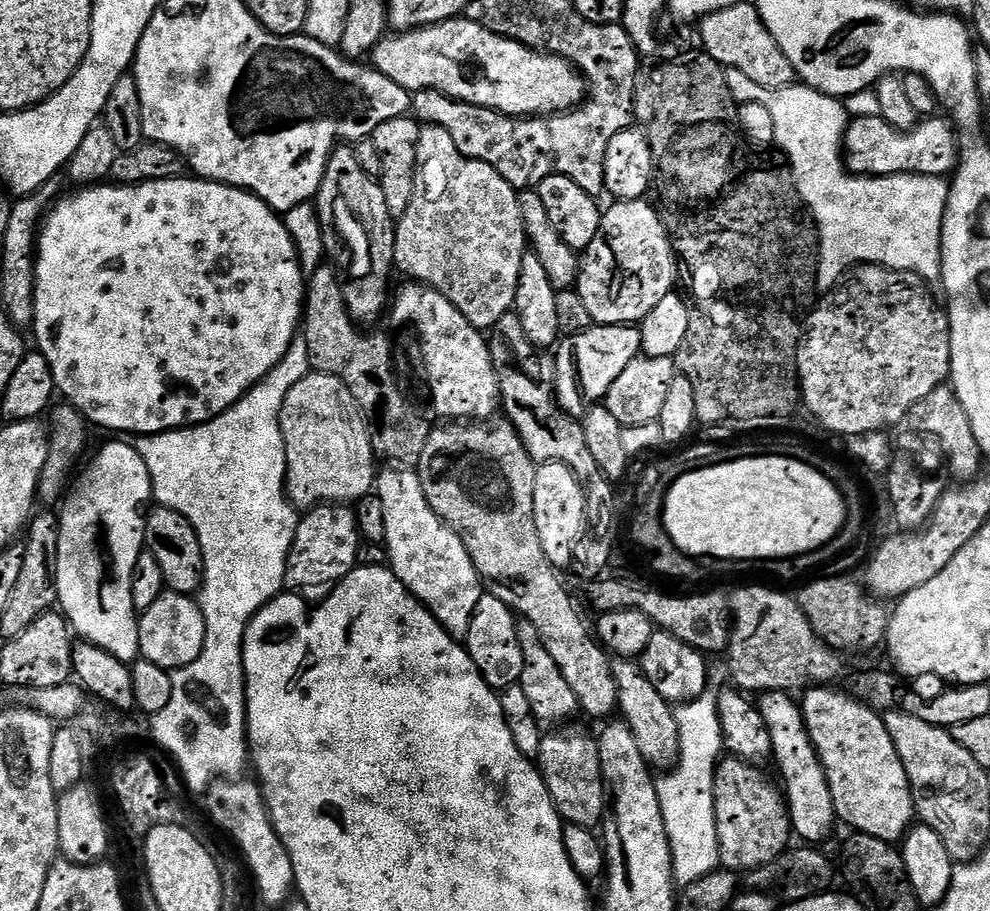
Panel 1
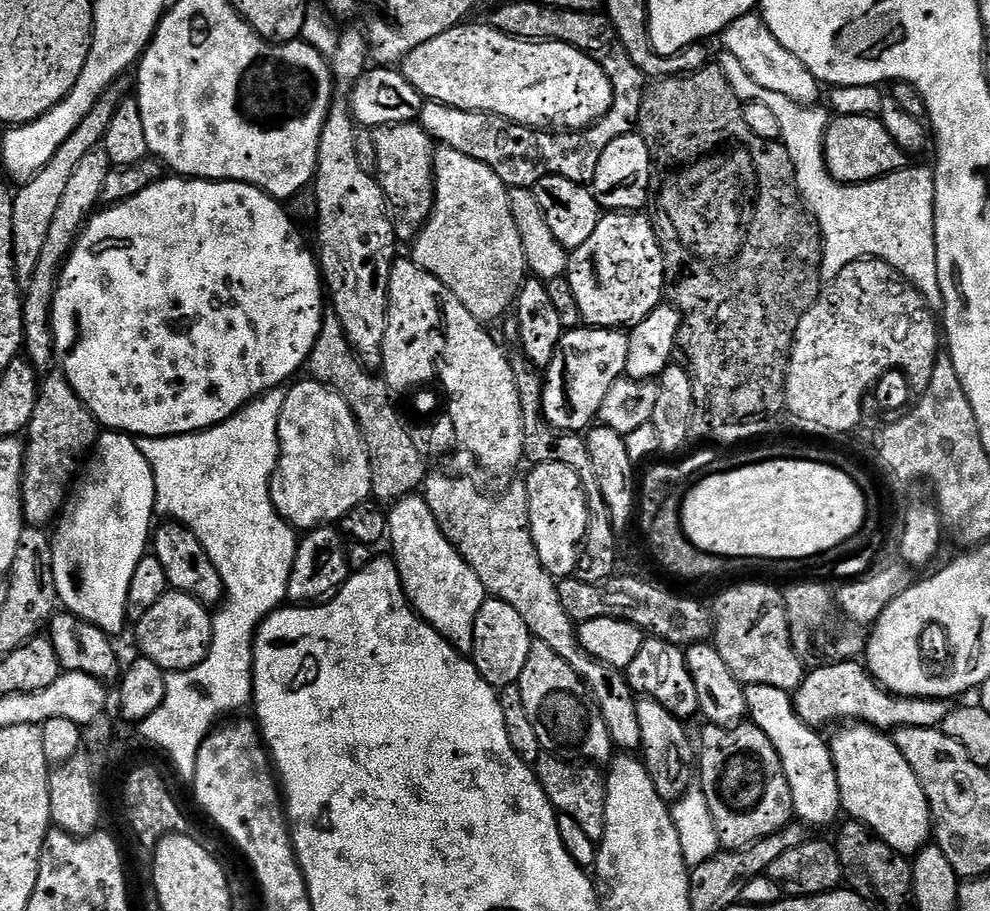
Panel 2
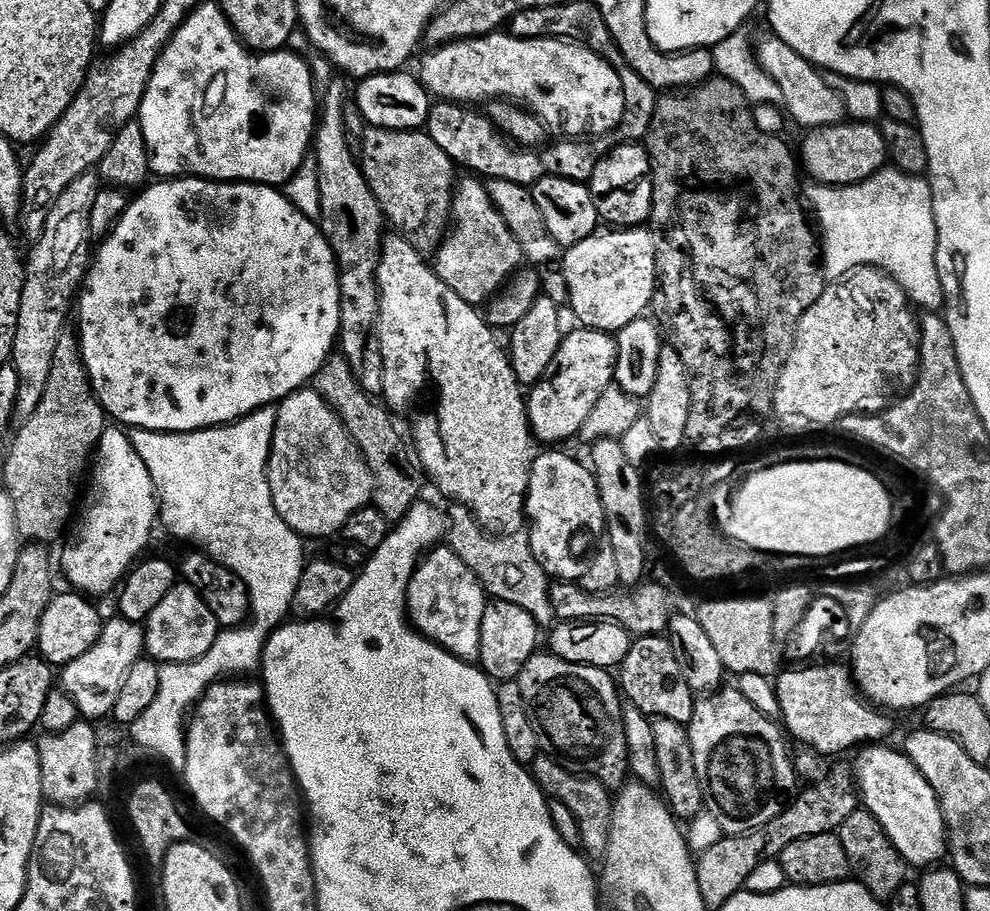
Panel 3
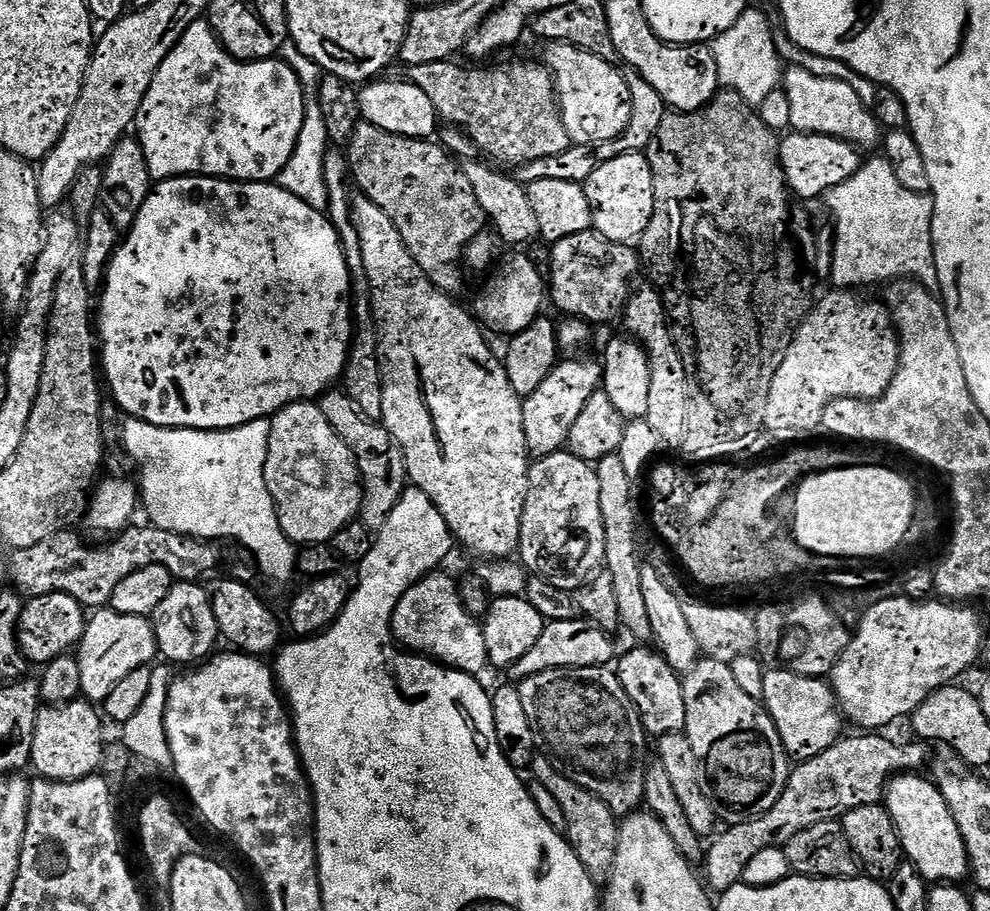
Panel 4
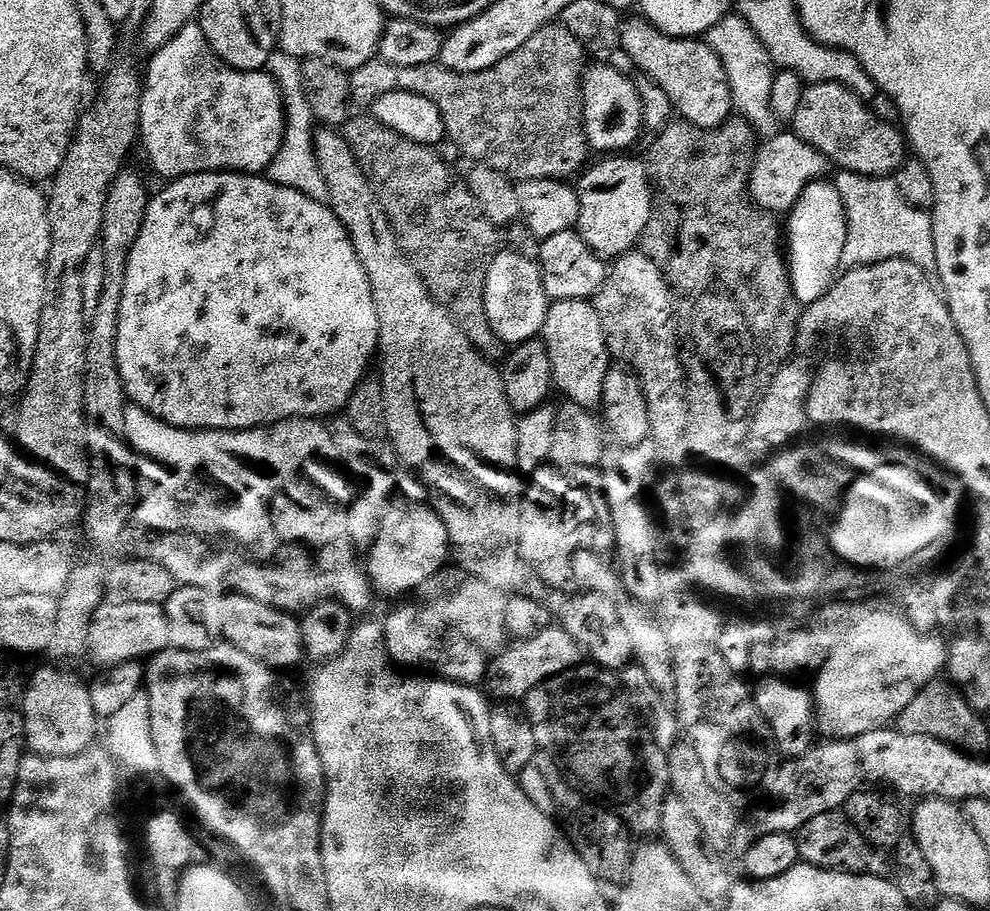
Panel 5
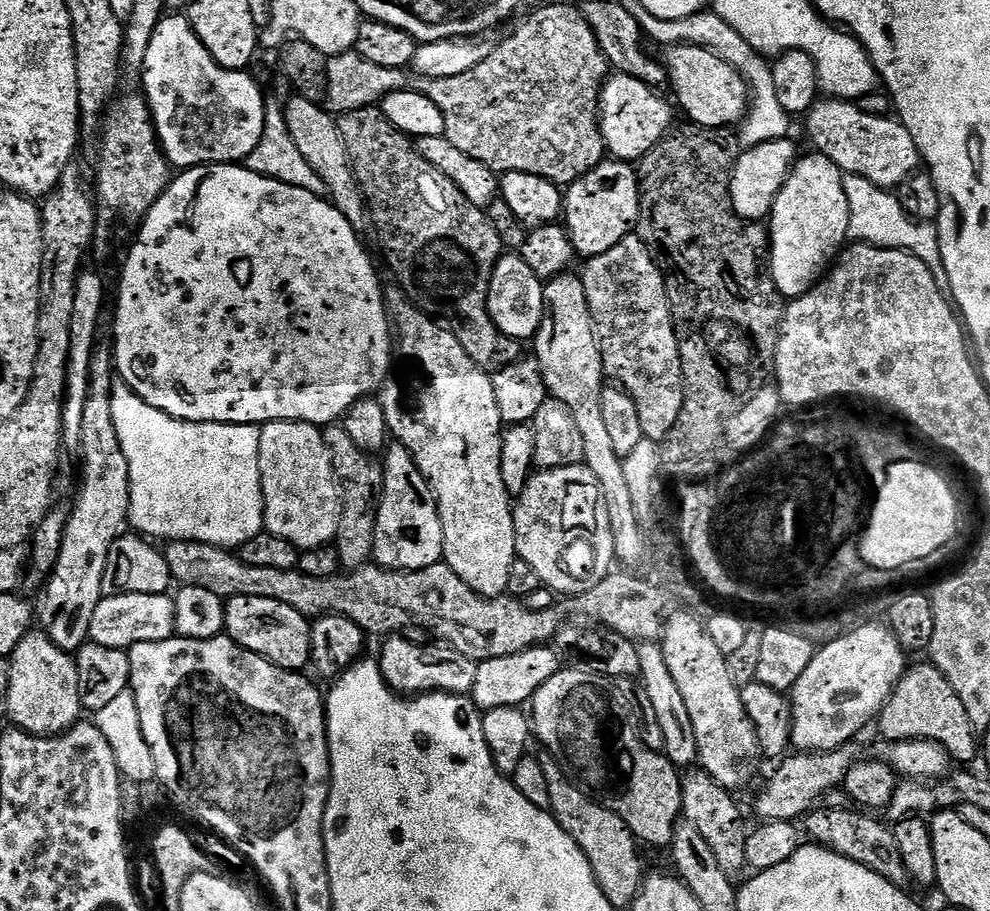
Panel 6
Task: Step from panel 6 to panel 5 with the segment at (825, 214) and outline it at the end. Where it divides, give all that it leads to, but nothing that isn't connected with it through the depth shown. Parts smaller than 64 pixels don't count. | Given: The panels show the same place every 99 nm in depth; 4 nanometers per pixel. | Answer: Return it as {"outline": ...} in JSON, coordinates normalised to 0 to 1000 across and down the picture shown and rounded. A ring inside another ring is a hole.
{"outline":[[[825,195],[815,202],[794,241],[794,284],[802,327],[810,336],[826,332],[840,317],[851,294],[857,256],[857,236],[843,201]]]}

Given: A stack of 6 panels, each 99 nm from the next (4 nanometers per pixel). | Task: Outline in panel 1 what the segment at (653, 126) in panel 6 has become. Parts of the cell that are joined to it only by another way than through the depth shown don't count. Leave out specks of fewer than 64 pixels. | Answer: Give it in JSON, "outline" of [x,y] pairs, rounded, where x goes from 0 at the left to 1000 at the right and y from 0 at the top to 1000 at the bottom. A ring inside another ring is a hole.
{"outline":[[[472,20],[447,22],[429,31],[413,31],[410,35],[389,40],[380,52],[378,72],[390,81],[394,90],[402,90],[402,94],[411,101],[419,103],[437,97],[467,114],[498,119],[506,127],[552,128],[563,123],[577,123],[592,109],[592,89],[575,66],[557,61],[554,57],[542,57],[540,53],[532,53],[522,44],[512,44]]]}

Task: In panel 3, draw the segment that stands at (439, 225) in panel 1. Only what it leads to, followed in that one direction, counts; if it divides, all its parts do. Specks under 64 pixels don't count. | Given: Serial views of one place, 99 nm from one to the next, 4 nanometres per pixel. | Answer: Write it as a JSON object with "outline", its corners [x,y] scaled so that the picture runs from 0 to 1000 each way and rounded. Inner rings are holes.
{"outline":[[[485,195],[473,196],[477,198],[466,196],[459,207],[459,245],[439,273],[438,293],[442,305],[446,305],[467,332],[489,336],[521,302],[530,283],[507,235],[503,235],[492,201]]]}

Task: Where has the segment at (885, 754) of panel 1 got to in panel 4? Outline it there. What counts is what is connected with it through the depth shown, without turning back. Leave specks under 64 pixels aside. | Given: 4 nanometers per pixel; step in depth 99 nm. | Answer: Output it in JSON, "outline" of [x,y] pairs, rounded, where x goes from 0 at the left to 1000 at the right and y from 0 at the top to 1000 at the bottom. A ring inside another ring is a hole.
{"outline":[[[906,850],[898,856],[895,866],[895,886],[899,898],[903,898],[916,947],[923,950],[938,968],[977,967],[980,950],[972,911],[968,911],[968,902],[964,902],[964,894],[960,894],[960,885],[956,885],[949,866],[940,855],[931,853],[929,850]]]}

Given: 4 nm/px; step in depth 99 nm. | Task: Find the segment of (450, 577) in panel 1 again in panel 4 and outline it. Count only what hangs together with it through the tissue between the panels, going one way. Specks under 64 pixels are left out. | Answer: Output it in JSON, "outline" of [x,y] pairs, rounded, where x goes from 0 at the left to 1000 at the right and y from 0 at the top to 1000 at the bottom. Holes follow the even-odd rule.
{"outline":[[[448,626],[426,633],[406,652],[396,675],[396,697],[411,715],[427,718],[473,742],[484,743],[485,737],[494,732],[486,682],[470,670],[464,640],[457,638]]]}

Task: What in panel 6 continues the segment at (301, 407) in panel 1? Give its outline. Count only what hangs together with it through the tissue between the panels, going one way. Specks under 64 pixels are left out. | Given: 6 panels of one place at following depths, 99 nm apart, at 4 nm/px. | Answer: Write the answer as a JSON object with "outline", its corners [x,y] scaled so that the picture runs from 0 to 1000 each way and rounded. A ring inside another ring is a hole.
{"outline":[[[278,461],[263,470],[261,490],[263,532],[267,543],[267,577],[281,591],[289,591],[298,602],[325,602],[334,598],[341,586],[343,568],[343,533],[339,530],[335,499],[320,467],[300,461]]]}

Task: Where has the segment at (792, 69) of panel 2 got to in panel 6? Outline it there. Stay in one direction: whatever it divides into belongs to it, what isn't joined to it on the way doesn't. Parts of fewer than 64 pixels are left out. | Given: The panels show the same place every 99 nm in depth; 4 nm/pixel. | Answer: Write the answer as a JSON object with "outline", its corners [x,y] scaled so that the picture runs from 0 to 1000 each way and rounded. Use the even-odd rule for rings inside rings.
{"outline":[[[829,109],[814,124],[816,149],[825,168],[831,169],[859,193],[870,193],[889,206],[908,207],[930,183],[929,166],[919,151],[919,143],[908,131],[895,127],[873,127],[868,113],[856,110]]]}

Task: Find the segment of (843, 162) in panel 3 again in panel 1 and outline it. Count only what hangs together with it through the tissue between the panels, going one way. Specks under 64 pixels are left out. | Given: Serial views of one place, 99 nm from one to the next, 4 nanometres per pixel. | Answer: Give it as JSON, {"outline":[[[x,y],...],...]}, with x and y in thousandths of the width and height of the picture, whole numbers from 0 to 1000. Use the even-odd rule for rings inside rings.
{"outline":[[[890,127],[864,130],[853,143],[851,170],[857,188],[866,193],[926,193],[957,194],[970,175],[971,155],[966,155],[967,142],[957,131],[933,130],[924,145],[903,143]]]}

